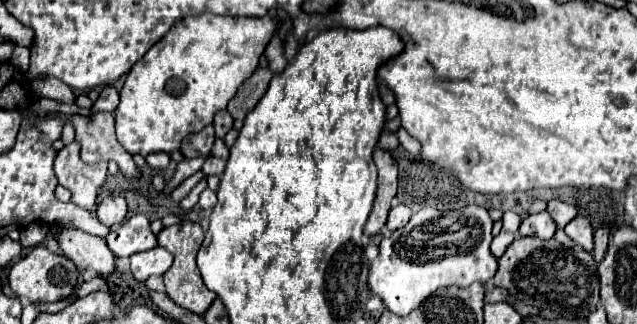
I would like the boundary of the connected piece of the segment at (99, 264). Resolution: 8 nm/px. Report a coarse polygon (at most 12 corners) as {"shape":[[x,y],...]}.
{"shape":[[68,228],[58,244],[78,268],[116,270],[106,238]]}

